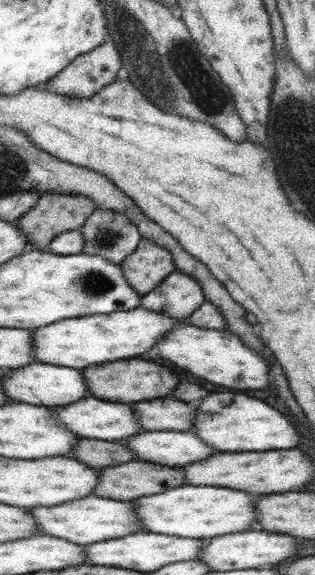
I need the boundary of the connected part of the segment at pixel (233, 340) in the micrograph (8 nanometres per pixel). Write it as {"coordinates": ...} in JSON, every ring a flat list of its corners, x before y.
{"coordinates":[[179,323,155,343,155,348,161,352,162,360,211,384,235,390,259,390,269,386,269,364,265,358,259,356,253,348,247,348,239,336,226,329,213,330]]}

